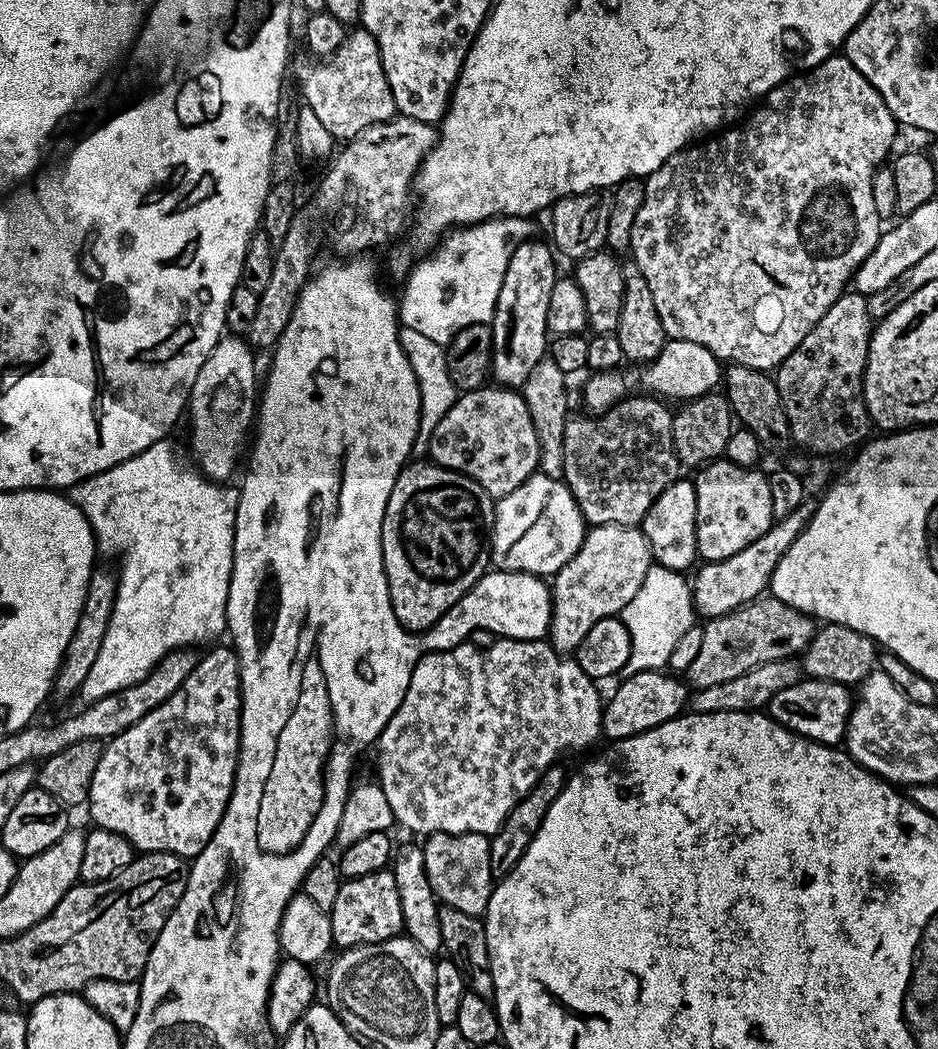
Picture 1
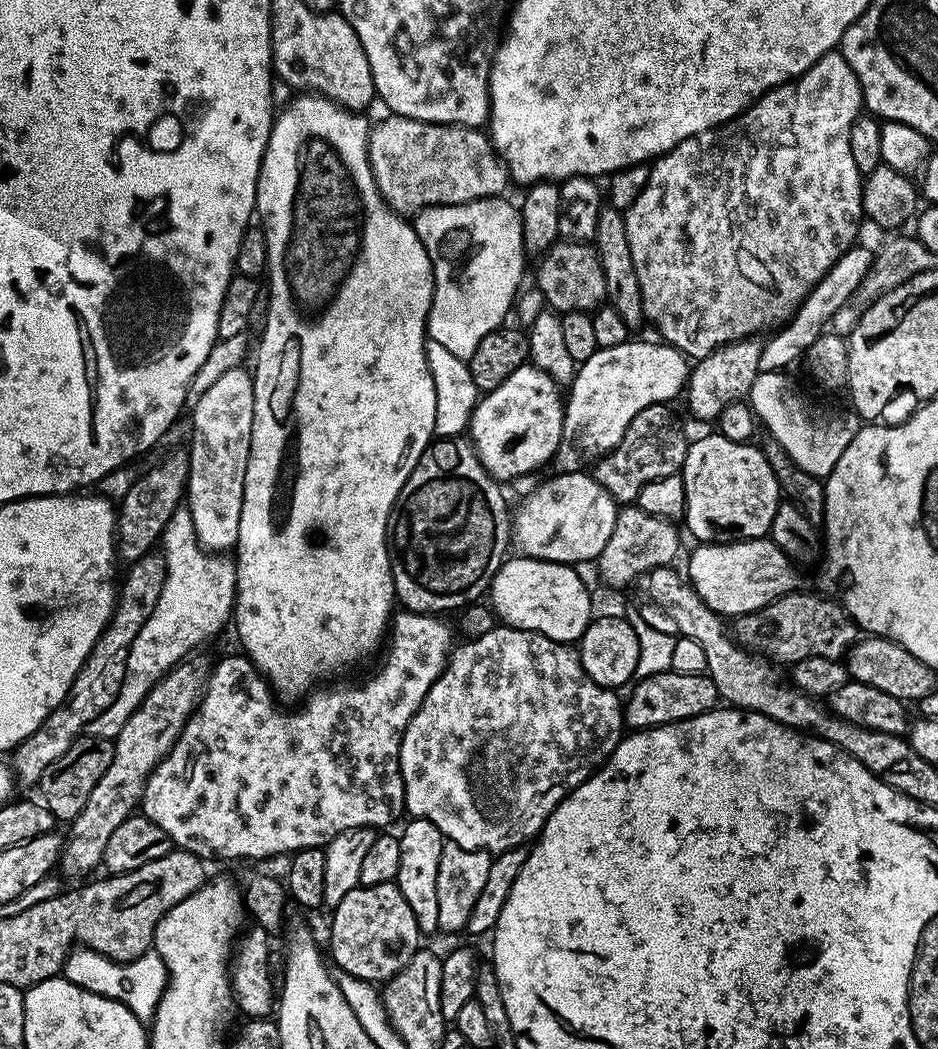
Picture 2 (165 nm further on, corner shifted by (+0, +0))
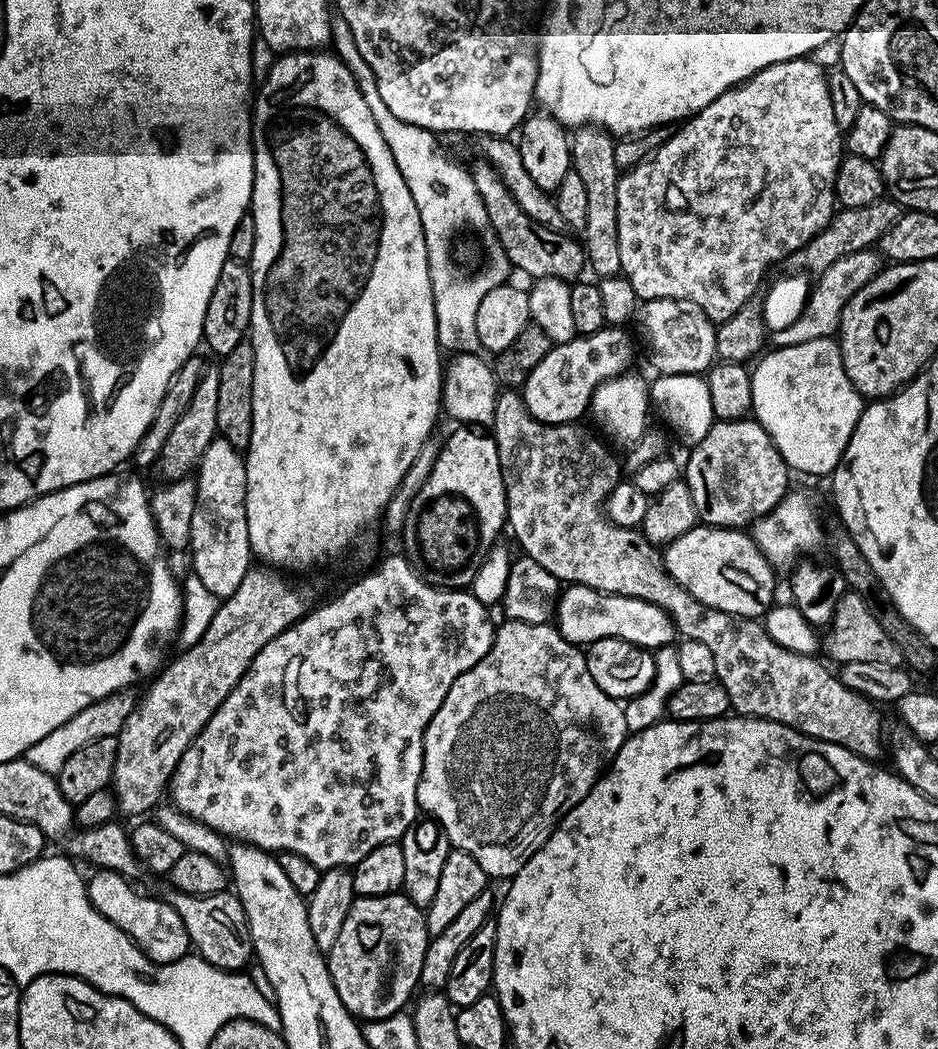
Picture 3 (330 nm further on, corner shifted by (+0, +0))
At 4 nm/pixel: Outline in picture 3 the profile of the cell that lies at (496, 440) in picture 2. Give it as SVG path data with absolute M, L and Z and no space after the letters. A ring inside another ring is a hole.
M606 326L589 336L557 344L534 366L522 385L524 404L544 424L571 424L589 411L594 390L612 376L622 376L632 364L632 340L620 326Z

